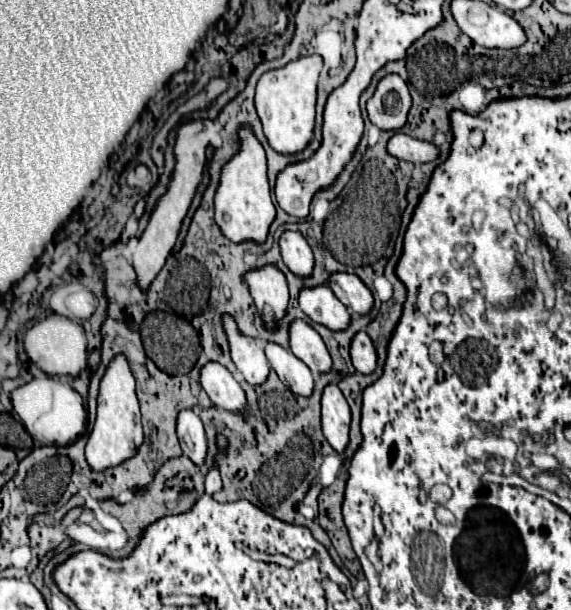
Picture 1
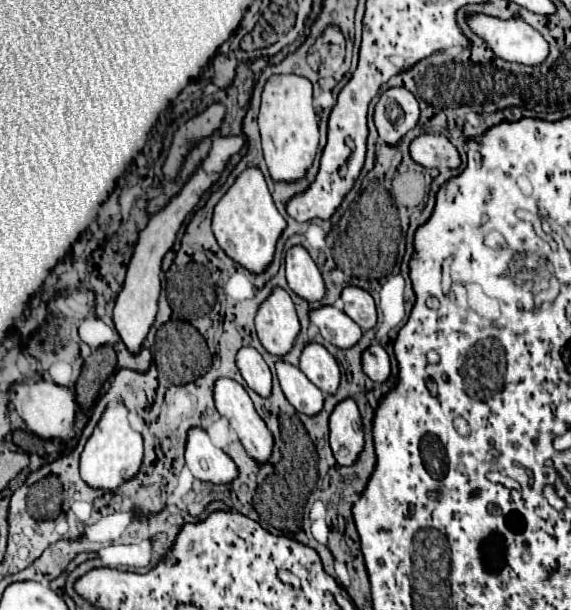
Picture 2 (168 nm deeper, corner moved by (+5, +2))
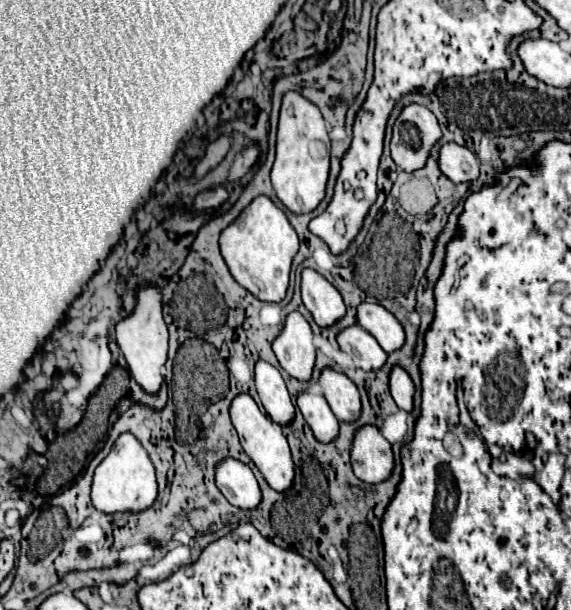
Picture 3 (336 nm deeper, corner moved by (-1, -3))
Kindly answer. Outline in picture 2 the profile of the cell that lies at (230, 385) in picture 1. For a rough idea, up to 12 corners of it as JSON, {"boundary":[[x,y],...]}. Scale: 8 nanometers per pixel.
{"boundary":[[214,386],[216,410],[246,454],[266,464],[274,438],[244,386]]}

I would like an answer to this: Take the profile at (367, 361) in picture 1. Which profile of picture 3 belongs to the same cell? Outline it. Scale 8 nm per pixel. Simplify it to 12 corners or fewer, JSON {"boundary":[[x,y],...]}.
{"boundary":[[390,369],[390,393],[396,405],[412,411],[414,383],[408,373]]}

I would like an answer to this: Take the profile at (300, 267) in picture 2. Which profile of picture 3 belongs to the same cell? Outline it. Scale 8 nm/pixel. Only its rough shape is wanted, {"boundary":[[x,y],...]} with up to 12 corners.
{"boundary":[[314,269],[302,271],[304,307],[322,327],[346,313],[342,295]]}

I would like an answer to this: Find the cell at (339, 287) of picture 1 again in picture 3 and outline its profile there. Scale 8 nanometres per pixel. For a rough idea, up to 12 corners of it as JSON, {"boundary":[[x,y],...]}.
{"boundary":[[378,303],[358,305],[358,323],[390,353],[404,343],[404,329]]}

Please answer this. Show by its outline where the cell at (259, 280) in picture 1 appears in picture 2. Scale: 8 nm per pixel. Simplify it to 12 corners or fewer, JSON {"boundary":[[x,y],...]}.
{"boundary":[[276,288],[256,314],[260,344],[286,356],[300,332],[290,296]]}

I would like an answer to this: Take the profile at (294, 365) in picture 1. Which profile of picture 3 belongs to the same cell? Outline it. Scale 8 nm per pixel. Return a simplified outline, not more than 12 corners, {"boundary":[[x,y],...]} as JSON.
{"boundary":[[298,393],[298,409],[314,437],[330,443],[338,419],[324,395]]}

